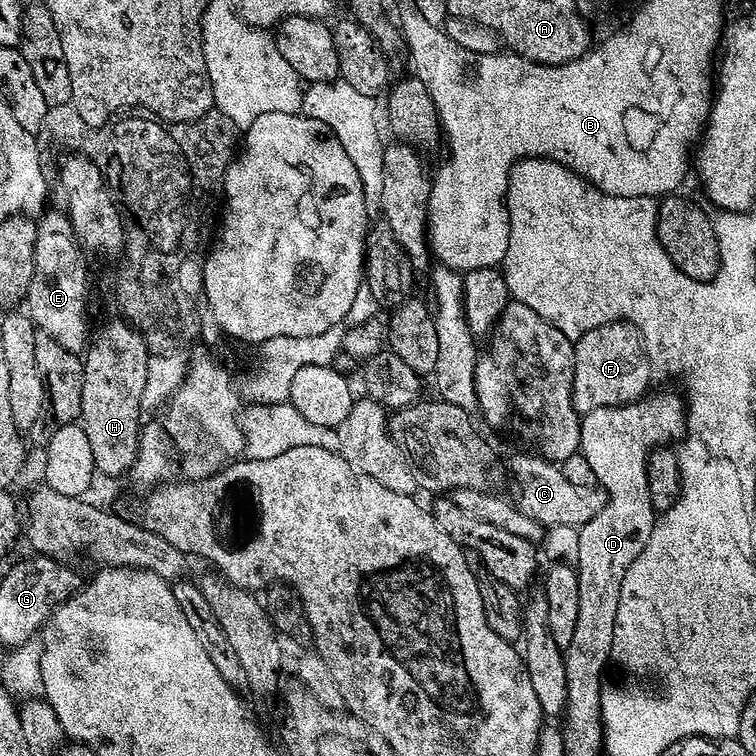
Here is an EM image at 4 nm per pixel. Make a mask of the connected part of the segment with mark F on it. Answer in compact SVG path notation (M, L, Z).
M623 320L603 324L574 340L574 382L572 401L577 412L583 414L606 406L622 406L639 400L649 391L648 383L654 373L644 349L640 329Z

